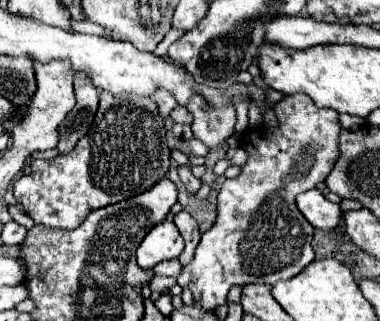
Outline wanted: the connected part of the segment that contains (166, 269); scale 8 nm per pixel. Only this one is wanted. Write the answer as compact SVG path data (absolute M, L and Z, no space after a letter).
M170 259L160 263L158 267L154 267L156 275L166 275L166 277L178 277L178 273L182 271L182 263L178 259Z

